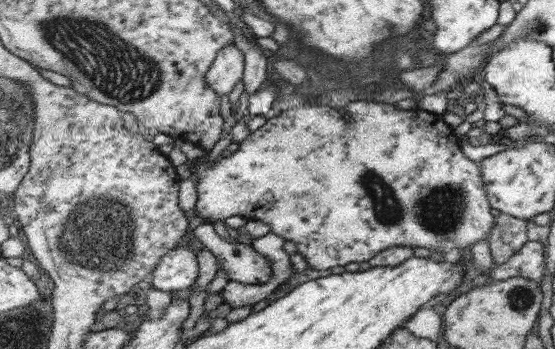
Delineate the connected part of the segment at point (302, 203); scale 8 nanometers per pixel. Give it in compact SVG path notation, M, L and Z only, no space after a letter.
M363 100L347 104L339 112L331 106L300 106L299 110L287 109L277 116L269 115L267 122L259 129L249 134L236 151L228 157L216 161L213 167L205 163L205 158L197 162L190 162L193 173L197 172L198 202L194 208L197 216L206 222L225 220L229 216L242 216L247 219L260 220L267 223L271 232L279 235L283 240L293 240L301 254L308 258L311 268L329 270L335 266L347 266L351 262L367 262L377 253L391 247L423 247L443 254L451 248L469 248L476 240L486 240L493 226L494 216L489 214L489 198L485 195L483 182L480 179L480 168L477 162L467 160L457 144L457 137L453 130L441 120L442 114L435 114L427 110L415 108L399 109L393 104Z

